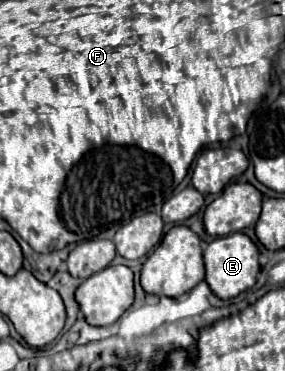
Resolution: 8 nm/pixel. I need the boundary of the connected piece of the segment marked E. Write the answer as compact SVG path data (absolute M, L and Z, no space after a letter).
M239 231L213 239L207 245L207 249L203 251L203 259L205 259L205 271L207 271L205 281L209 283L211 291L221 299L231 299L247 289L251 289L261 271L257 245L245 233L239 233Z

